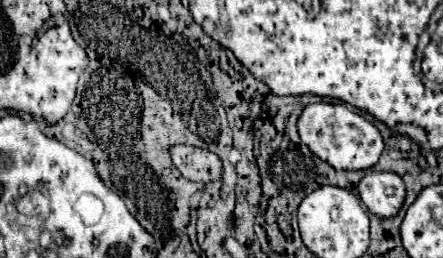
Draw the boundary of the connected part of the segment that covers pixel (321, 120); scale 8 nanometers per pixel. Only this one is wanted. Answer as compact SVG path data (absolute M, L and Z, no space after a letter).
M310 104L298 118L298 134L302 142L324 162L336 170L368 170L372 168L382 150L384 142L378 128L364 120L360 114L348 110L344 104Z

